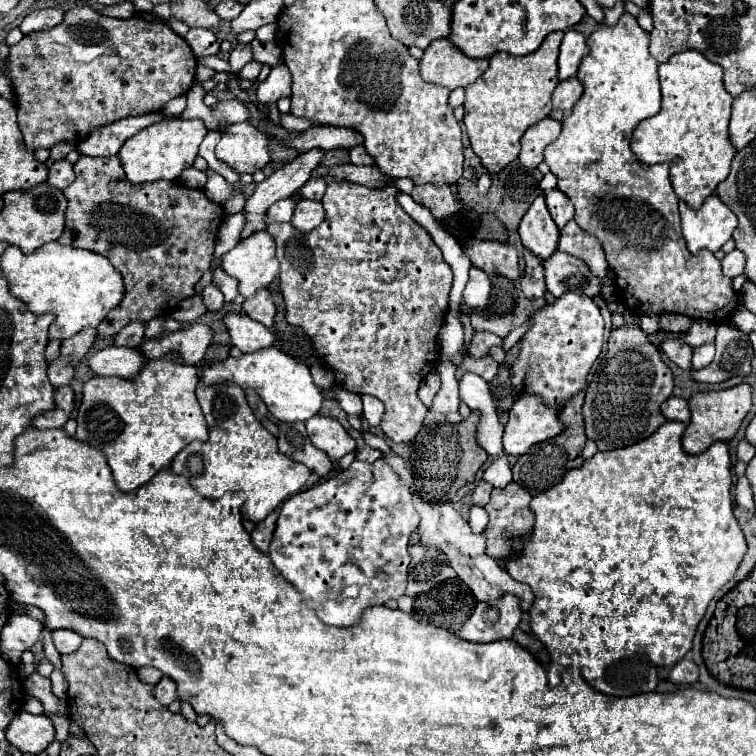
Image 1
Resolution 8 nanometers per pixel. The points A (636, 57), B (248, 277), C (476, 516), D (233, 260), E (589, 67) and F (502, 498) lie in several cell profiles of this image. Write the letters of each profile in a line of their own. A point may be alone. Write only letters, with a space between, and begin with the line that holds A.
A E
B D
C
F

